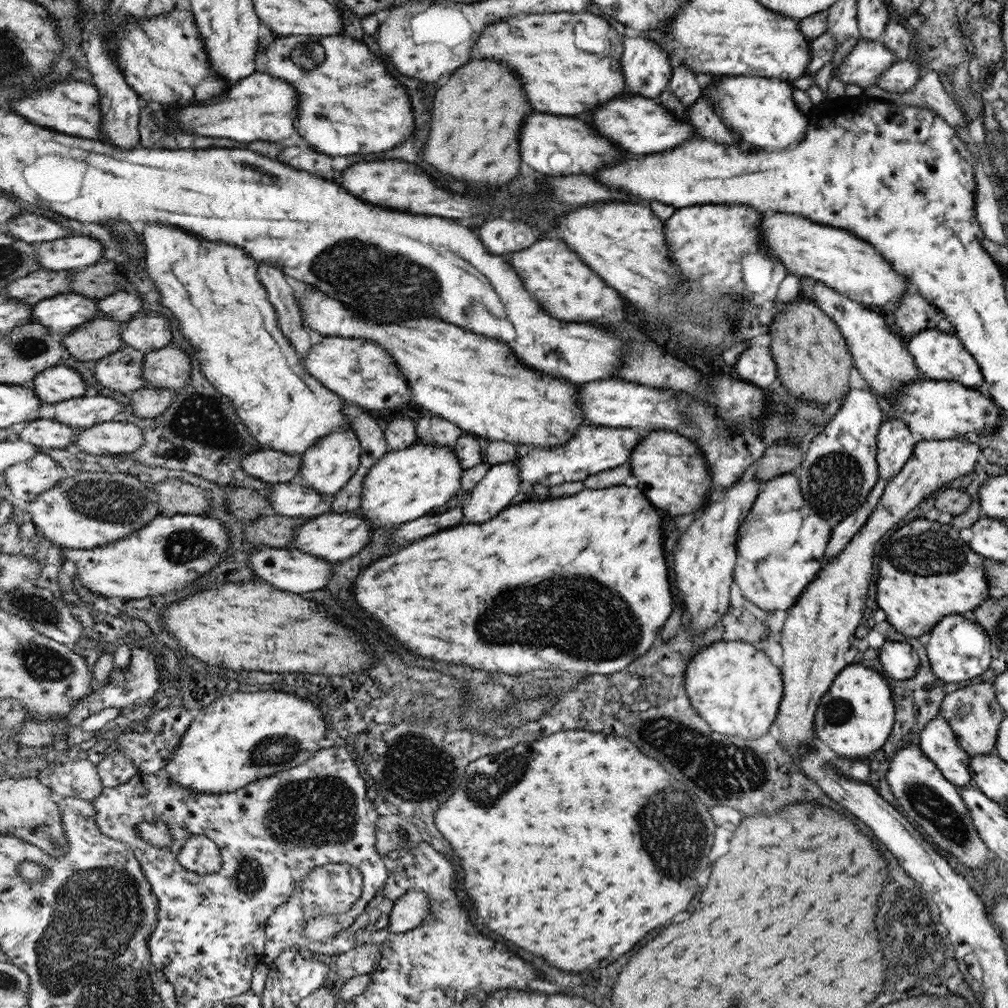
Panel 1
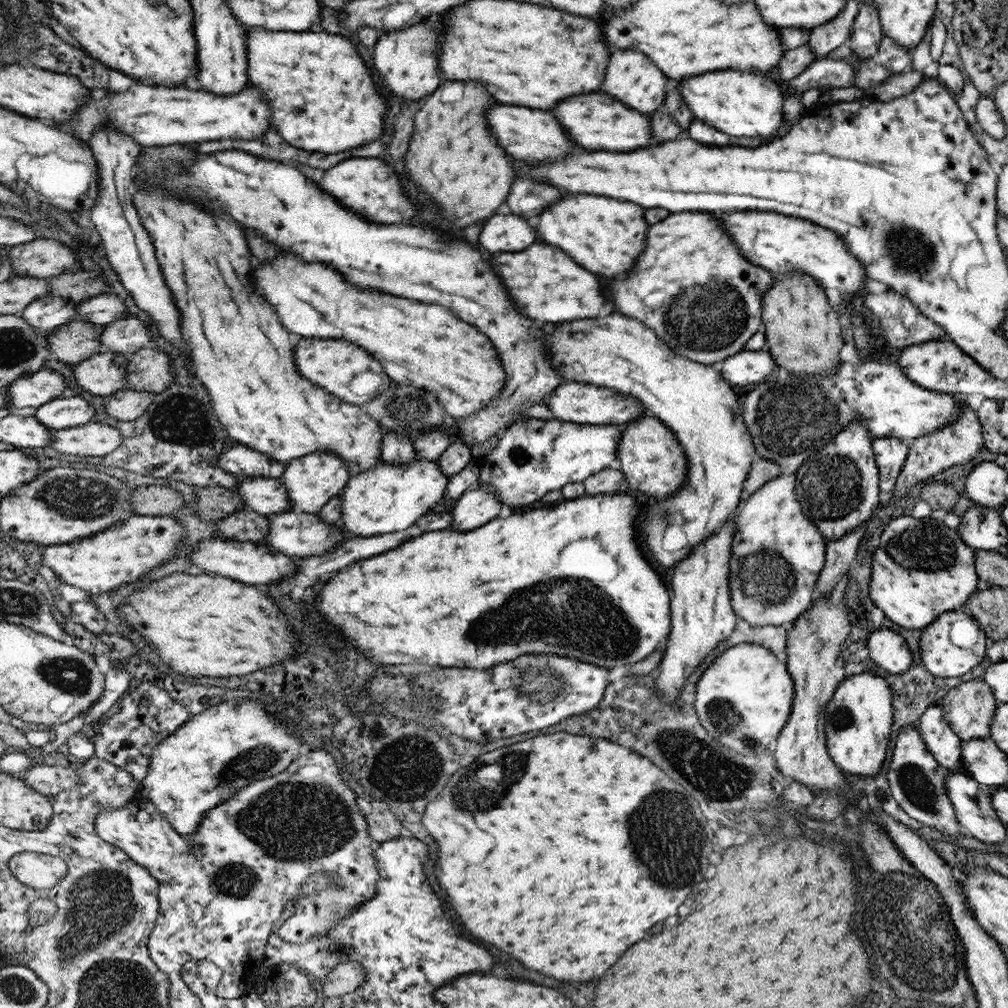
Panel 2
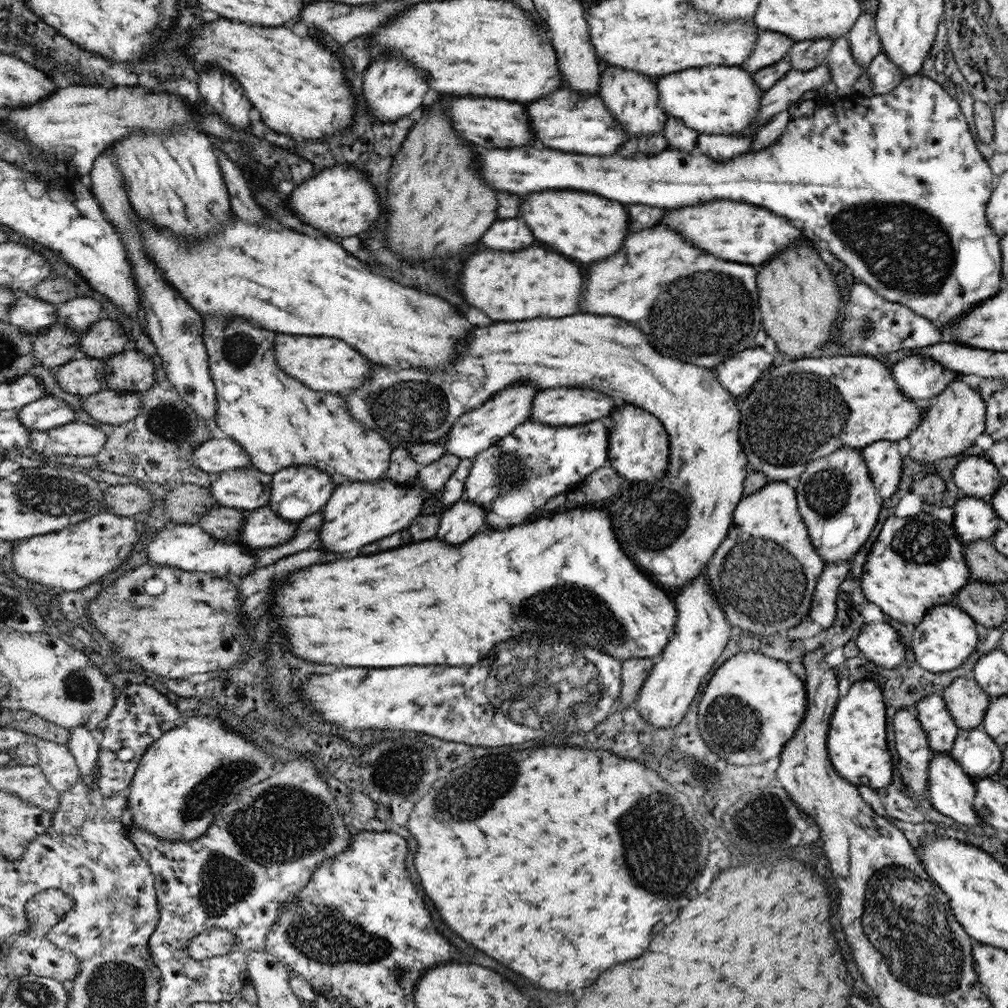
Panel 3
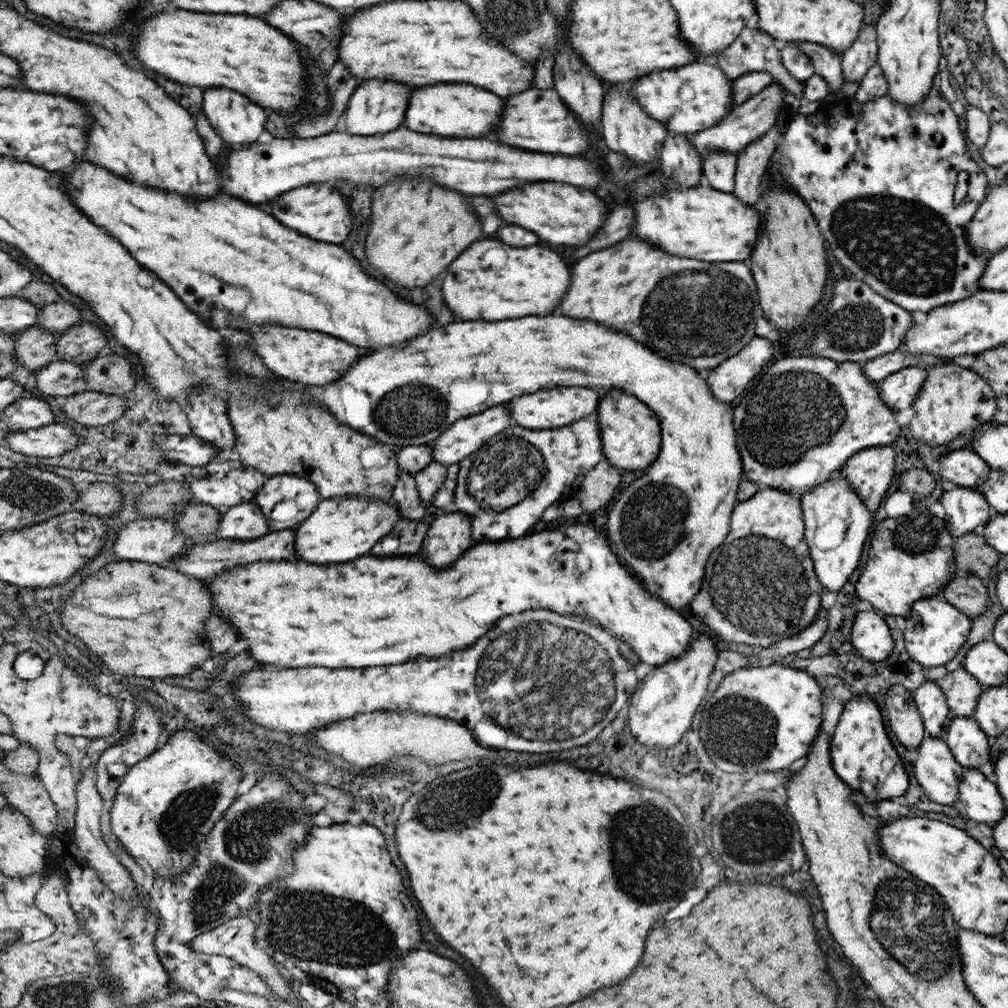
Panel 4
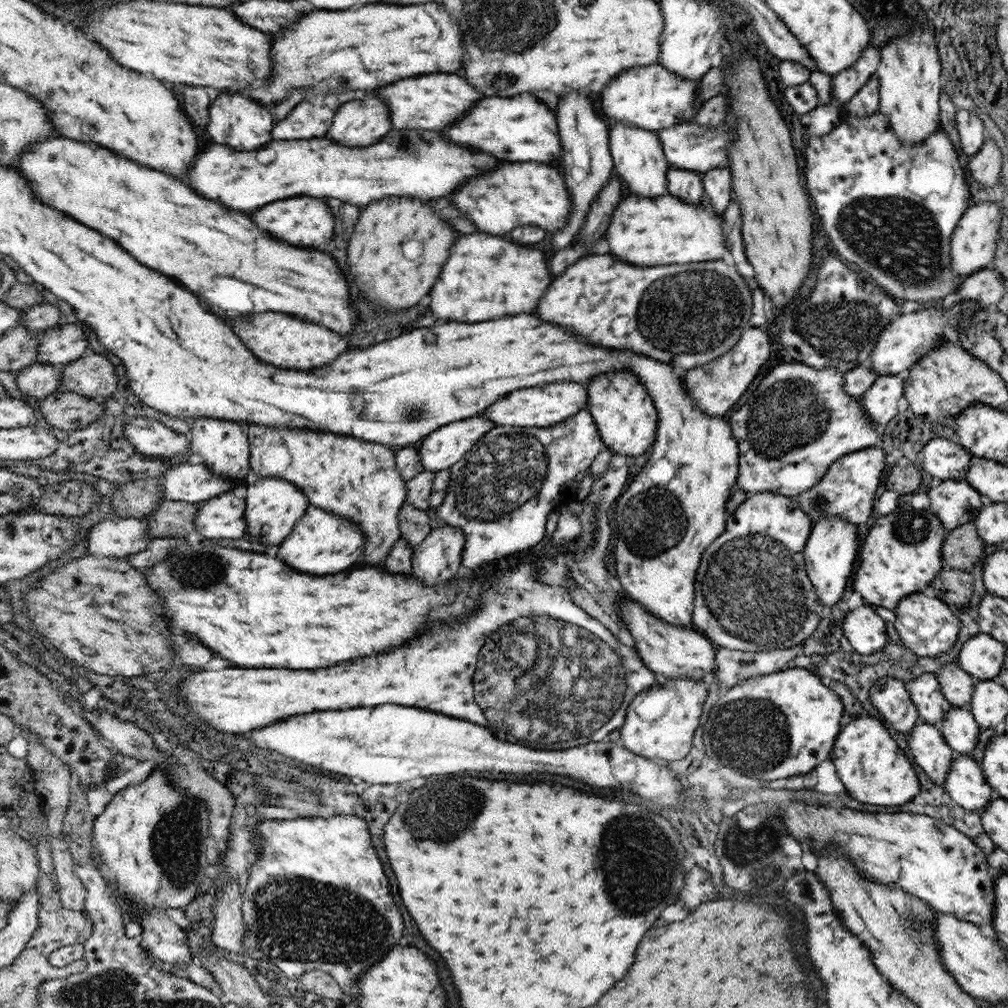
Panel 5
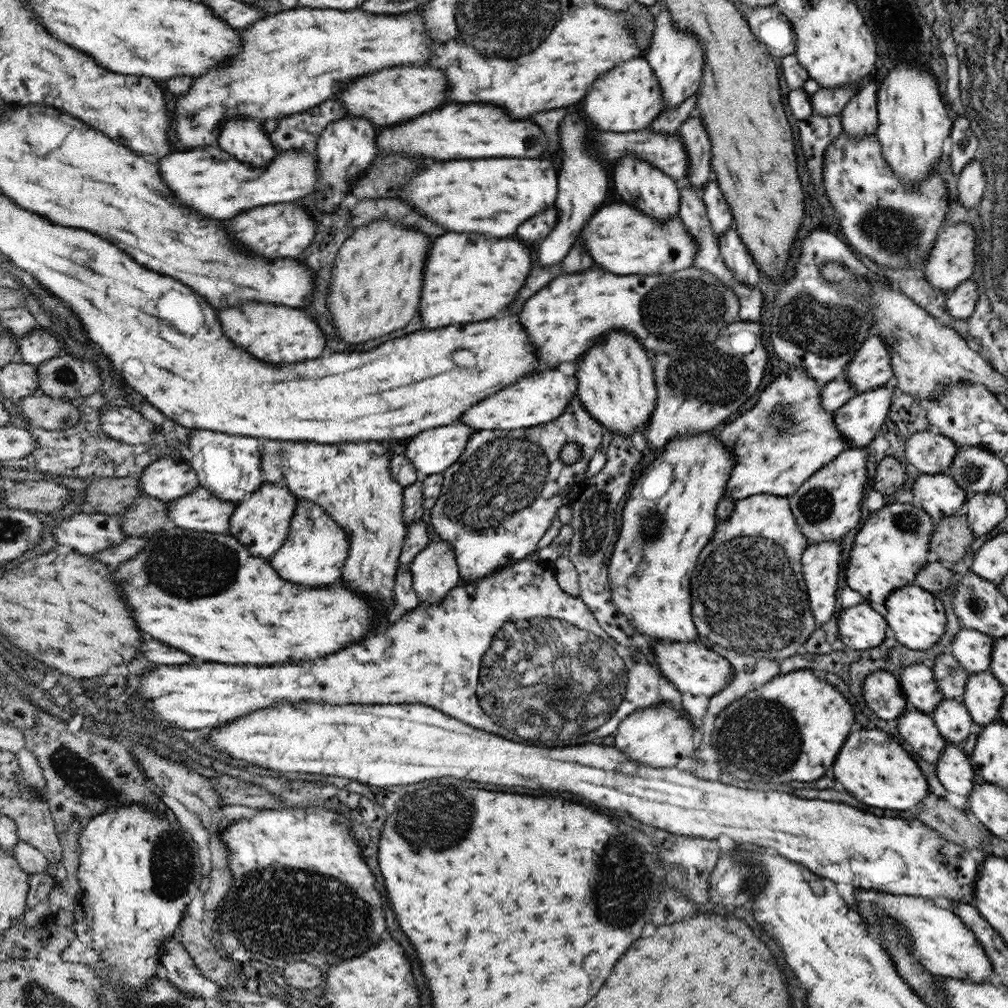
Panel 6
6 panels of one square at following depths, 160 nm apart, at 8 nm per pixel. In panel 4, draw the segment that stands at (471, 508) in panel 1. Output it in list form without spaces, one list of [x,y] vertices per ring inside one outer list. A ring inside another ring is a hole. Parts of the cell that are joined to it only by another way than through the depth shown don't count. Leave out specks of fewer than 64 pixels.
[[[452,511],[430,522],[420,552],[426,562],[434,564],[434,568],[450,566],[454,558],[464,554],[464,548],[474,544],[471,534],[469,516],[464,512]]]

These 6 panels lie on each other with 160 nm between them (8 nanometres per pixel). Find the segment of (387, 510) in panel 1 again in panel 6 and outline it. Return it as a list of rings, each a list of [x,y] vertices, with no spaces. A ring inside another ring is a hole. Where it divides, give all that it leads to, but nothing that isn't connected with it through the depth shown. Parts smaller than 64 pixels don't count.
[[[298,498],[289,536],[284,546],[268,560],[284,580],[290,580],[300,586],[322,588],[336,582],[342,576],[351,546],[348,533],[321,505]]]

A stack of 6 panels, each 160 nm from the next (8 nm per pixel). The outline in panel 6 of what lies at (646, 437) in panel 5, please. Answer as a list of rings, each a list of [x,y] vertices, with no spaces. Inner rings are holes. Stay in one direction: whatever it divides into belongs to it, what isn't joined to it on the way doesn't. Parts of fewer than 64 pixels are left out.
[[[623,329],[614,330],[606,337],[598,340],[593,348],[589,348],[589,351],[580,357],[580,363],[574,376],[578,382],[576,395],[586,410],[589,410],[590,414],[593,414],[594,418],[609,428],[613,434],[617,432],[622,436],[631,437],[636,432],[642,433],[652,419],[654,408],[657,405],[657,384],[646,352],[646,348],[636,336],[632,332],[625,332]]]

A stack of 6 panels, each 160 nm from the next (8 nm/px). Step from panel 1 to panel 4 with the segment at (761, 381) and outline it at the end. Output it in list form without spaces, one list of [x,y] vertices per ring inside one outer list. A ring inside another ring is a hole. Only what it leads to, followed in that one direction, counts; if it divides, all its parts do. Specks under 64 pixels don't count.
[[[755,335],[740,354],[712,369],[705,381],[719,401],[729,404],[773,356],[772,342],[766,337]]]

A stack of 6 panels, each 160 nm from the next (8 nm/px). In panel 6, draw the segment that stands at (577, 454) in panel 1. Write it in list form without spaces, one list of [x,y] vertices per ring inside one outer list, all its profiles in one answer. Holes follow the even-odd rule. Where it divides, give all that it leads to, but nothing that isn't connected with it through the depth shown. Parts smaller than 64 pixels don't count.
[[[577,395],[570,401],[565,413],[553,423],[513,431],[475,431],[464,454],[442,473],[444,481],[440,496],[430,509],[432,526],[438,533],[436,538],[451,544],[464,584],[484,579],[522,558],[528,558],[528,554],[536,550],[542,534],[548,530],[558,509],[572,505],[582,494],[588,462],[600,449],[600,442],[602,424],[586,410]],[[568,442],[577,442],[581,448],[580,457],[572,464],[566,464],[560,459],[560,450]]]

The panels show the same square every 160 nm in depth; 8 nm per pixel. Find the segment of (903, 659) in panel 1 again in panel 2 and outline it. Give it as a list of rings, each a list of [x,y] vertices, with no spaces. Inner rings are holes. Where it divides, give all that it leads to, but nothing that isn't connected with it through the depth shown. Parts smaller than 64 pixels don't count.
[[[882,627],[868,634],[864,641],[869,657],[886,672],[902,674],[910,670],[912,652],[900,633]]]

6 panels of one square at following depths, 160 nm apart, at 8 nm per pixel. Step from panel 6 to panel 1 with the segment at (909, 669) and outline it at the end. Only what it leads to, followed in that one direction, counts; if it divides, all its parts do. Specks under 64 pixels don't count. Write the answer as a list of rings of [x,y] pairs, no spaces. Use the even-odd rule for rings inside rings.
[[[936,716],[924,726],[920,748],[960,789],[972,783],[971,756],[961,747],[957,735],[944,717]]]

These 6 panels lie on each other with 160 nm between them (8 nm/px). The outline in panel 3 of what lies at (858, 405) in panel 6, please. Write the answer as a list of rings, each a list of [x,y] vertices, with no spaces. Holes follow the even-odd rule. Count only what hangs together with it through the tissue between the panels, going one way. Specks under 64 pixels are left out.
[[[908,356],[892,368],[893,380],[912,400],[930,400],[961,377],[926,356]]]

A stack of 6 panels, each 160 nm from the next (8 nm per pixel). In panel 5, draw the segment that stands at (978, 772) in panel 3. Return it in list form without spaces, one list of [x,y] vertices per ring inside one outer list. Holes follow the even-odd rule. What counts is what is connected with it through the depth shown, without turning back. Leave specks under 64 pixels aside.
[[[952,706],[939,727],[956,754],[968,755],[976,748],[980,728],[969,707]]]

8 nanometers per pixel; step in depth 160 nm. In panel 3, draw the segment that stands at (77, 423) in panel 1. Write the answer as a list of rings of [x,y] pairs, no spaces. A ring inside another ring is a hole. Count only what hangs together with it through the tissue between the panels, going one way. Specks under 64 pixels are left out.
[[[48,394],[18,412],[18,418],[32,431],[48,432],[76,423],[76,410],[72,404]]]

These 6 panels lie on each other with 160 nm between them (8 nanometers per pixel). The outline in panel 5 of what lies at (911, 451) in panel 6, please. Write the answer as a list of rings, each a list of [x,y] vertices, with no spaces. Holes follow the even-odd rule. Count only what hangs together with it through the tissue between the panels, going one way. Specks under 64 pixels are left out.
[[[940,437],[924,444],[920,454],[921,469],[936,482],[963,480],[972,463],[972,454],[967,449]]]

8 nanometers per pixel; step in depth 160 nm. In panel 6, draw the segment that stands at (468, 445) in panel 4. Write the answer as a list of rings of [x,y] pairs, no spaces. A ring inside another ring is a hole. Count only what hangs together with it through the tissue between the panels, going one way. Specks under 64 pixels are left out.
[[[453,424],[422,431],[404,442],[405,457],[418,474],[426,477],[443,473],[465,452],[475,428]]]

